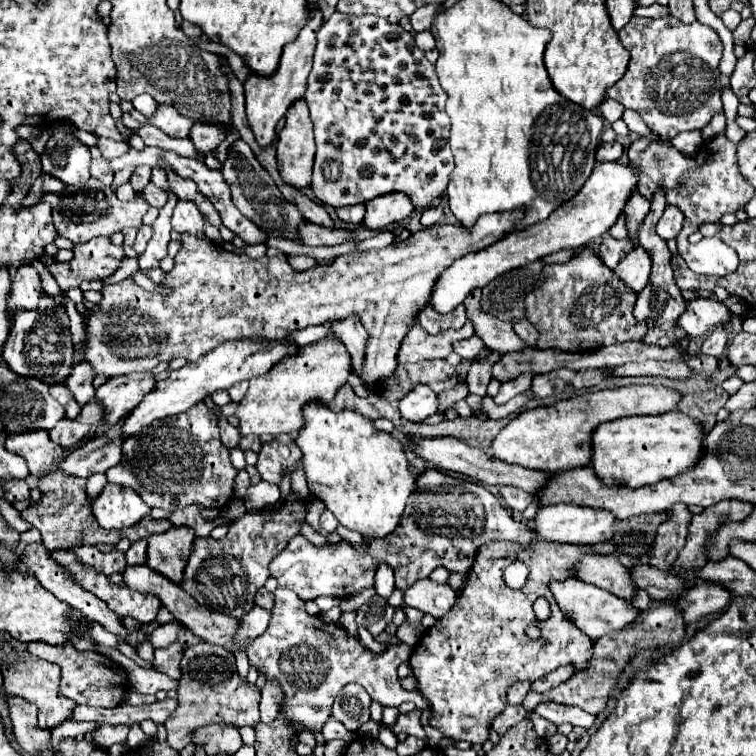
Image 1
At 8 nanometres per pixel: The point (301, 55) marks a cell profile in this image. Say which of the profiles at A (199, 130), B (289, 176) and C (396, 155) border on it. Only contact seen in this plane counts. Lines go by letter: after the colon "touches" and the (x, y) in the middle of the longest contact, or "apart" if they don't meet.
A: apart
B: touches (292, 104)
C: touches (312, 60)

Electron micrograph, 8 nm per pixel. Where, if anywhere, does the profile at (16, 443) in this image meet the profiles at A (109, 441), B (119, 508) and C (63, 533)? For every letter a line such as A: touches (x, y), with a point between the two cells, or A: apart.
A: touches (61, 460)
B: apart
C: touches (48, 473)

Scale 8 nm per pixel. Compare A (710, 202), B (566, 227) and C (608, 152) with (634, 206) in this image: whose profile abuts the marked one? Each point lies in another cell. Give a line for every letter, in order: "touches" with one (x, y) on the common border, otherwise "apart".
A: touches (643, 195)
B: touches (628, 201)
C: apart

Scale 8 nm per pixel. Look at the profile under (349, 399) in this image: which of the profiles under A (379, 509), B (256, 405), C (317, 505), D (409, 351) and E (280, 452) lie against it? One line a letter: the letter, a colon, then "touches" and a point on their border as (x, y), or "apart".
A: touches (349, 409)
B: touches (336, 393)
C: apart
D: apart
E: apart

